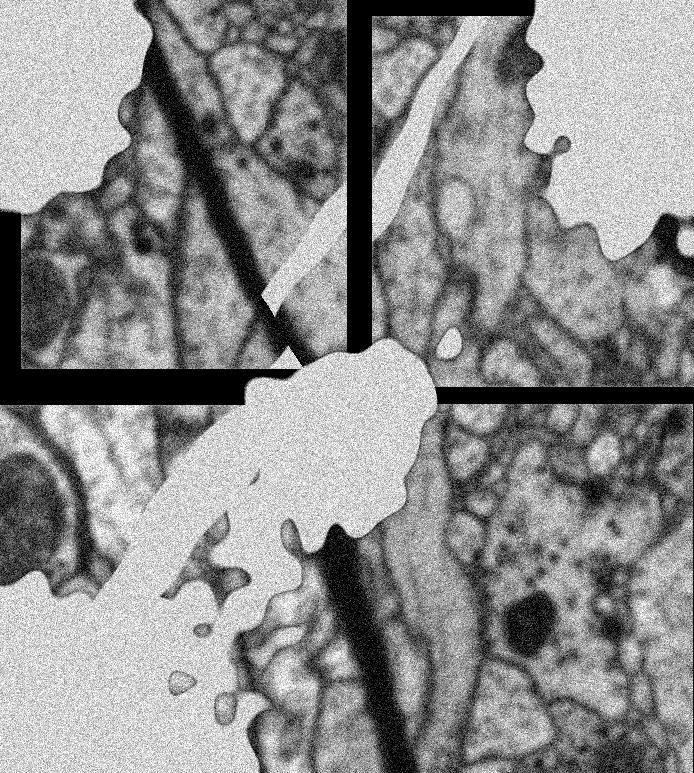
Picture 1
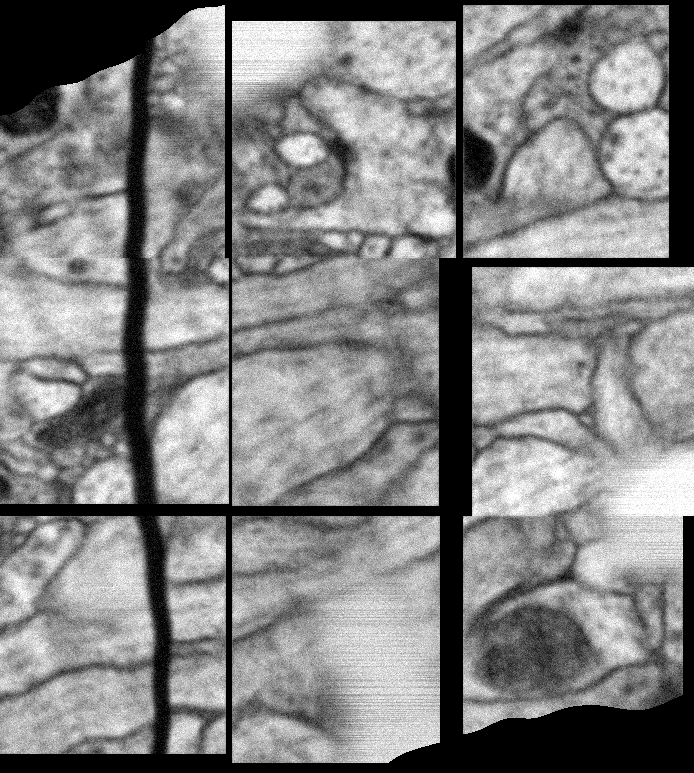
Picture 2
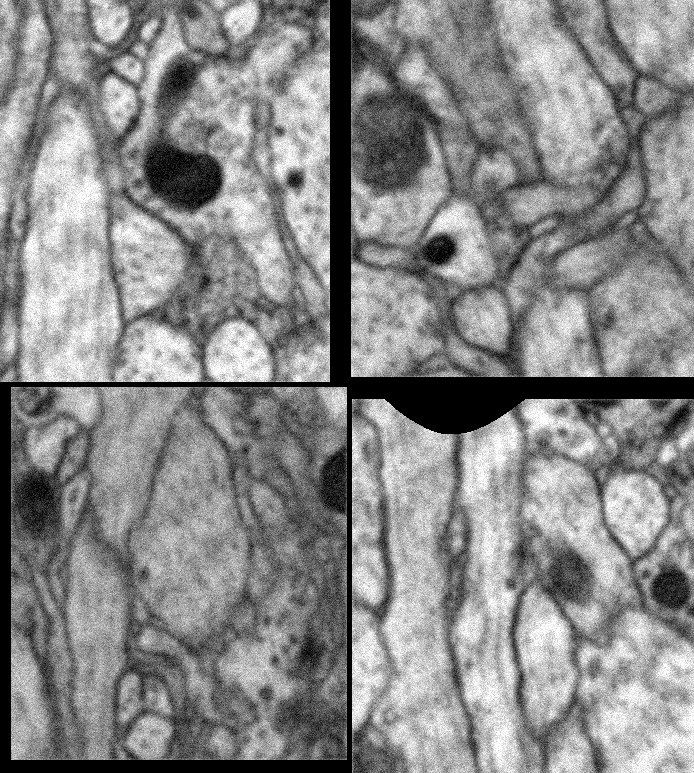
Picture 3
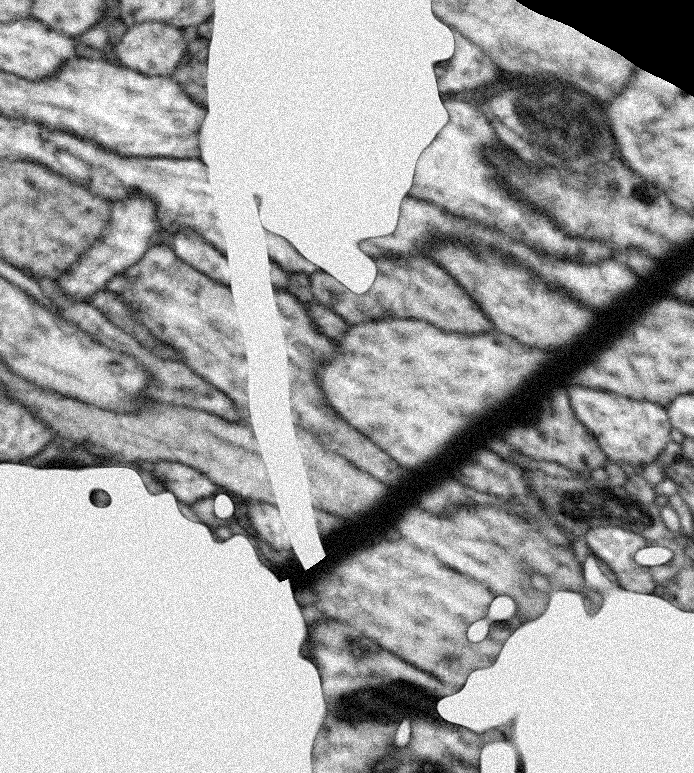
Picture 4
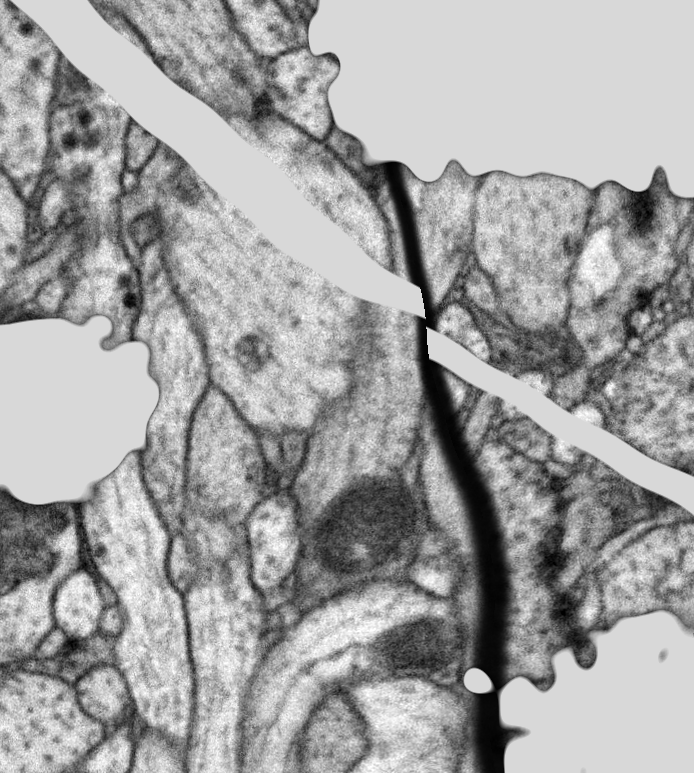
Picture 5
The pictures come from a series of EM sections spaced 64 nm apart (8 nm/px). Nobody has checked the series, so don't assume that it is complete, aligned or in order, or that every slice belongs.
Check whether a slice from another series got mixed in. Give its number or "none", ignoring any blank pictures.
none

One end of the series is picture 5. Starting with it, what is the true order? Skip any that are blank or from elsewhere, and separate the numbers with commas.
5, 1, 4, 2, 3

